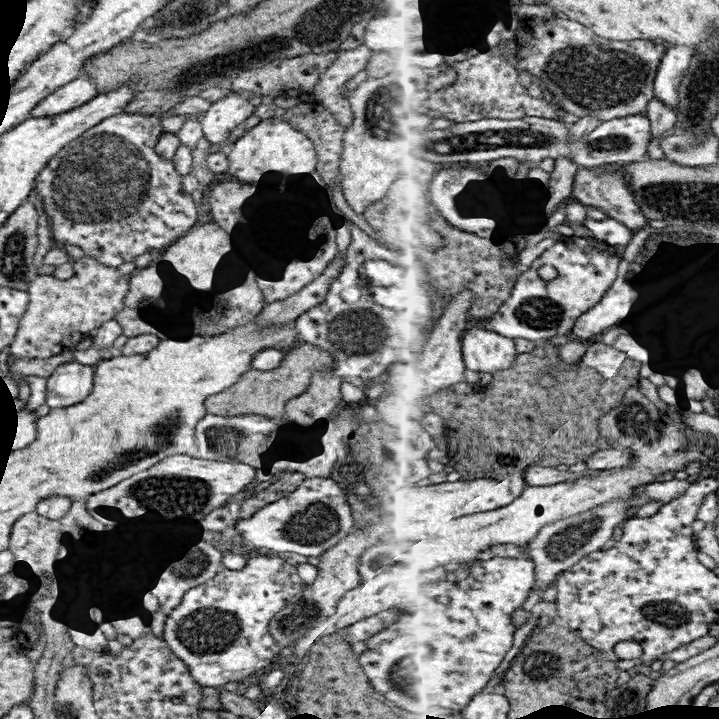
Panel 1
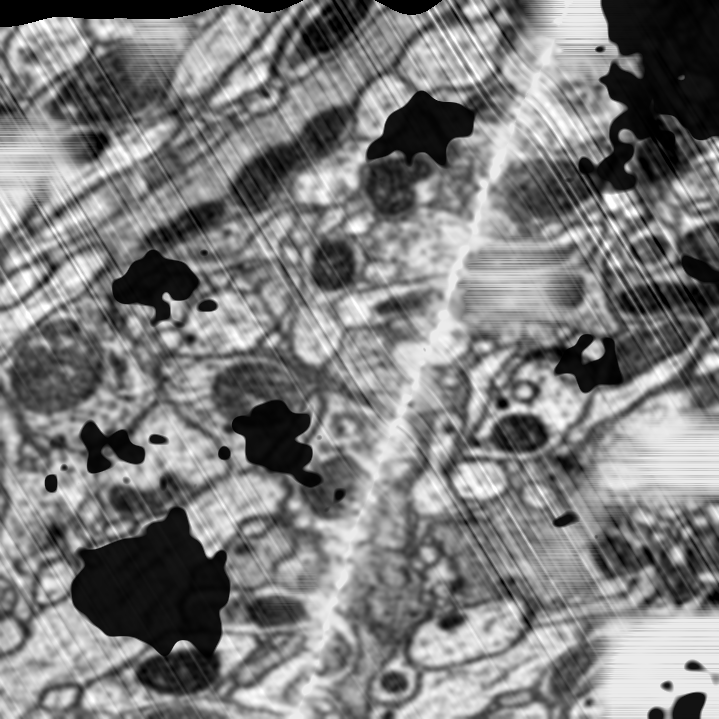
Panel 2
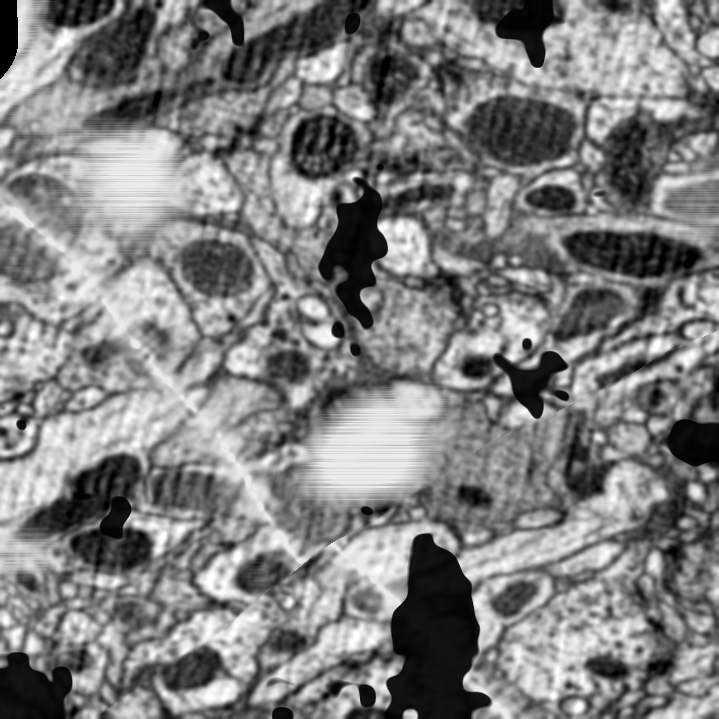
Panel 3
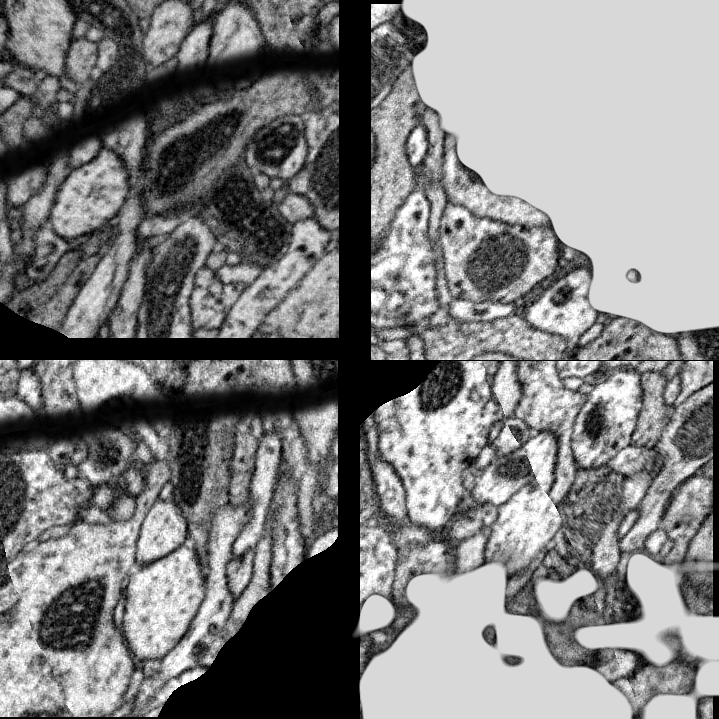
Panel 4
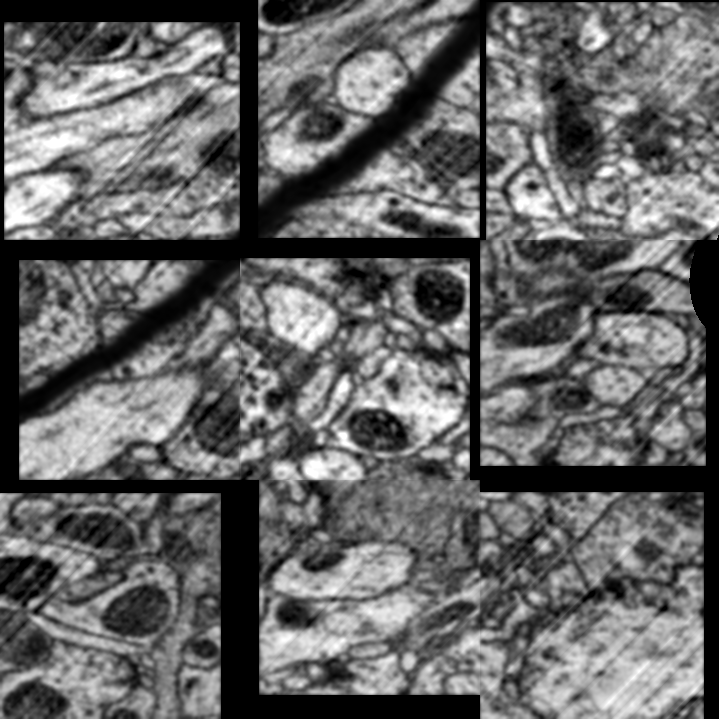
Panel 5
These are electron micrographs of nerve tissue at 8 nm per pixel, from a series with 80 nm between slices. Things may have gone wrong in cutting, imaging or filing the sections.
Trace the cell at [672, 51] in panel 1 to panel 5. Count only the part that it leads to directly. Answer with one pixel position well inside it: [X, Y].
[528, 195]

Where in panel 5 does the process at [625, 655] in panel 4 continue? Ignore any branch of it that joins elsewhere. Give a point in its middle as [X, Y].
[331, 470]

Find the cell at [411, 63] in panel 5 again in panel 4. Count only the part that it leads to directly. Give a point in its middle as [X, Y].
[160, 600]

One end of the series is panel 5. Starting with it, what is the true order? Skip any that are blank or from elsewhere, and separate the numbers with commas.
5, 2, 1, 3, 4

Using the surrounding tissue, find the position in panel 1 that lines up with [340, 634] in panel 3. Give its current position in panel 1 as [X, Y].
[382, 581]

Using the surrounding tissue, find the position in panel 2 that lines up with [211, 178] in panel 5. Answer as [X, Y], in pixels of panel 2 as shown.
[254, 208]

